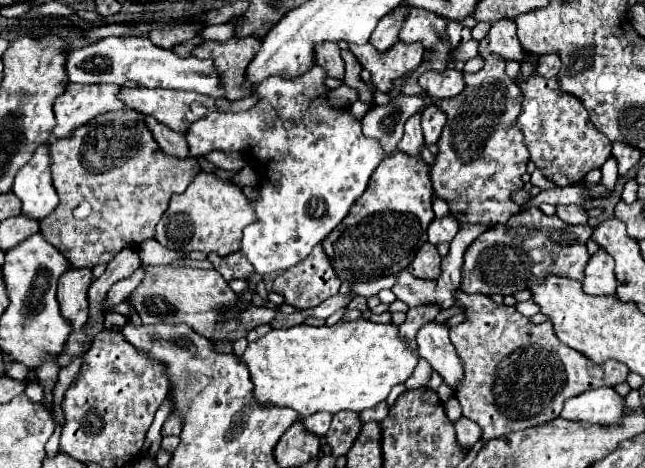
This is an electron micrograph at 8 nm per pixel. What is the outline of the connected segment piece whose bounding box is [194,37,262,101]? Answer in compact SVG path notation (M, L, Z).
M244 37L244 39L230 39L230 41L202 41L202 45L194 47L196 57L212 57L216 67L222 73L224 87L228 89L230 101L248 97L252 91L244 89L246 69L254 55L260 49L260 39Z

